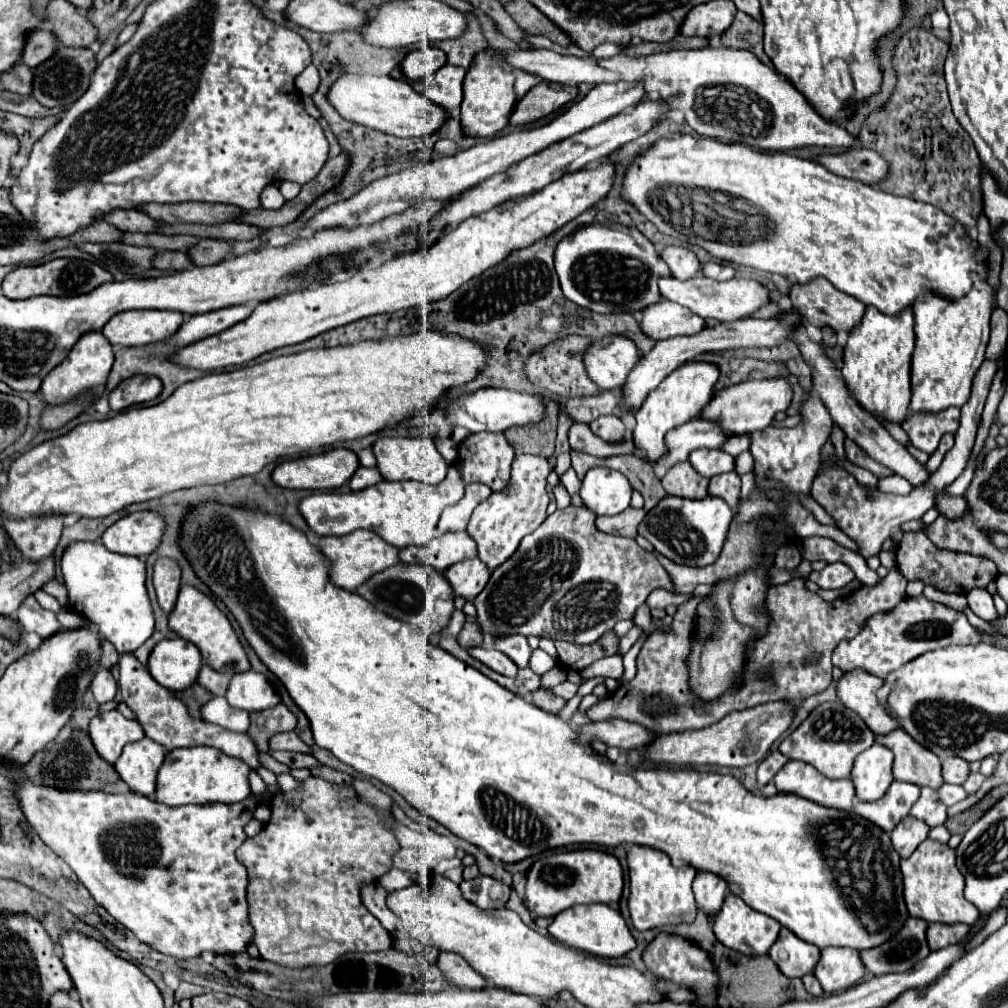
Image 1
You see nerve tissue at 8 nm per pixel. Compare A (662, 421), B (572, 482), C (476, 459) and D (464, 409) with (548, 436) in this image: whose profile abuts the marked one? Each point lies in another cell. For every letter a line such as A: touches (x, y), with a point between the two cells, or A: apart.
A: apart
B: apart
C: touches (509, 442)
D: touches (531, 423)

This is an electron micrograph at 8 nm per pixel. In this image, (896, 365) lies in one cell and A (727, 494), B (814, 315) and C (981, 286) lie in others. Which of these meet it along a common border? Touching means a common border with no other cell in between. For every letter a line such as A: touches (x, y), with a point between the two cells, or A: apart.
A: apart
B: touches (859, 323)
C: touches (910, 359)

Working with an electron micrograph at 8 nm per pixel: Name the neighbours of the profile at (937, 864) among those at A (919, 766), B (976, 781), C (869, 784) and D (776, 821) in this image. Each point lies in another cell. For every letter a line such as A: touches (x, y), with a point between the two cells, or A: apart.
A: apart
B: apart
C: apart
D: touches (903, 887)

